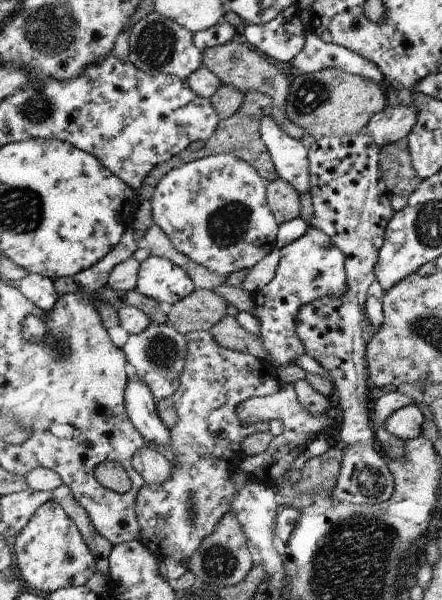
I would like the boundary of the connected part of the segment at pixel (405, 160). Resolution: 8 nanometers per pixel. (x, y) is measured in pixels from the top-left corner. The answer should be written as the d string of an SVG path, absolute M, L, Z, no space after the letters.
M407 138L381 147L381 170L391 195L410 197L423 180L413 168Z

